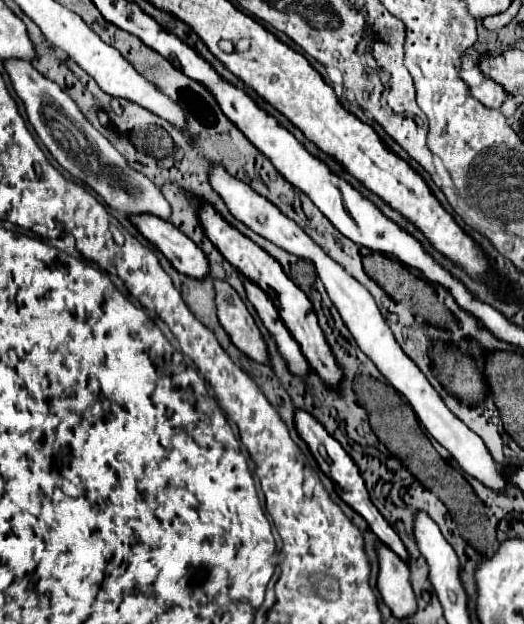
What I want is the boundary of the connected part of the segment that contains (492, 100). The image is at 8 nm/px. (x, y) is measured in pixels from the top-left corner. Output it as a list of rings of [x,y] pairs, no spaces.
[[[484,79],[482,85],[478,87],[470,87],[472,95],[482,101],[488,109],[500,109],[502,103],[506,101],[508,93],[502,89],[502,85],[496,85],[492,79]]]

